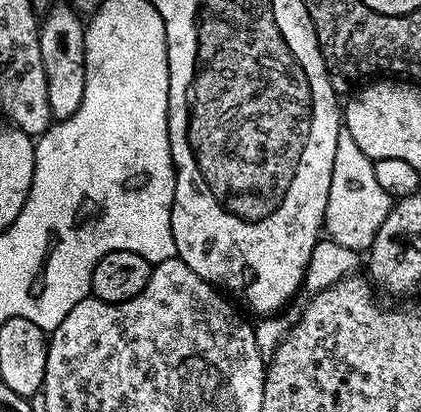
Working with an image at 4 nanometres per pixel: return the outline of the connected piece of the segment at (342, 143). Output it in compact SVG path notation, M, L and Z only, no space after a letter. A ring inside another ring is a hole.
M340 130L337 137L337 153L333 153L333 177L329 181L329 201L325 209L323 226L326 238L337 241L360 253L366 252L377 237L377 229L385 217L389 217L393 196L385 193L377 182L373 160L353 141L353 133Z

